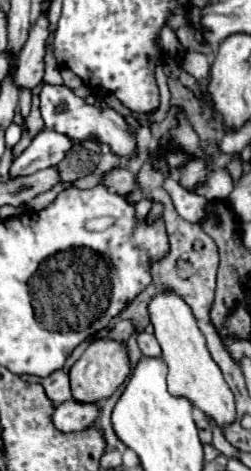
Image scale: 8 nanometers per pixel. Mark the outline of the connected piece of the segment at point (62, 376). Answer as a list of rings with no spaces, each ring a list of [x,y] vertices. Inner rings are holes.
[[[55,371],[49,377],[39,378],[32,375],[21,375],[22,380],[26,382],[38,382],[45,387],[47,397],[53,401],[53,405],[61,405],[63,401],[71,399],[71,391],[69,391],[69,375],[63,371]]]

